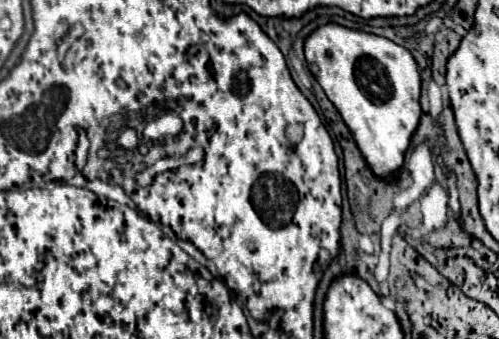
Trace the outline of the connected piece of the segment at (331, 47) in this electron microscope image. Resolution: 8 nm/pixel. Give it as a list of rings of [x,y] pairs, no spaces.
[[[327,24],[305,40],[305,58],[311,74],[351,130],[369,170],[377,178],[393,182],[421,120],[421,76],[411,52],[375,34]]]

